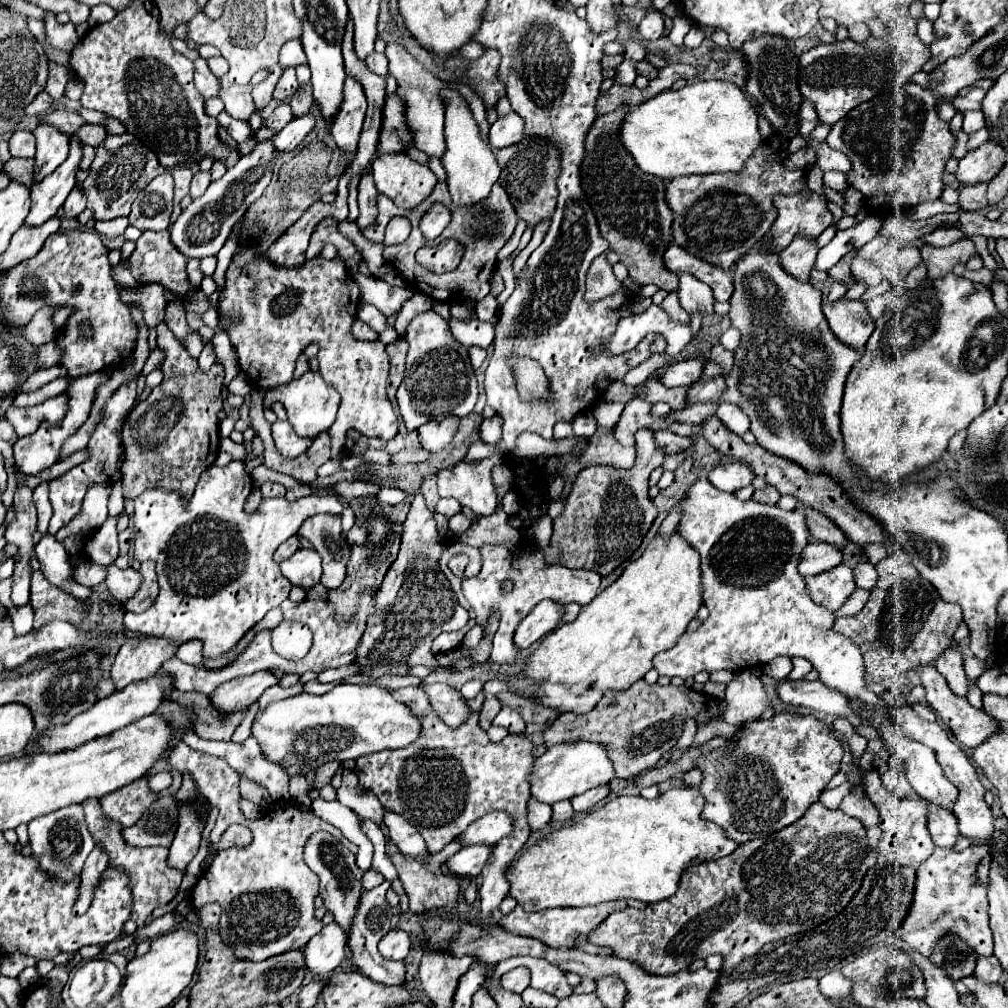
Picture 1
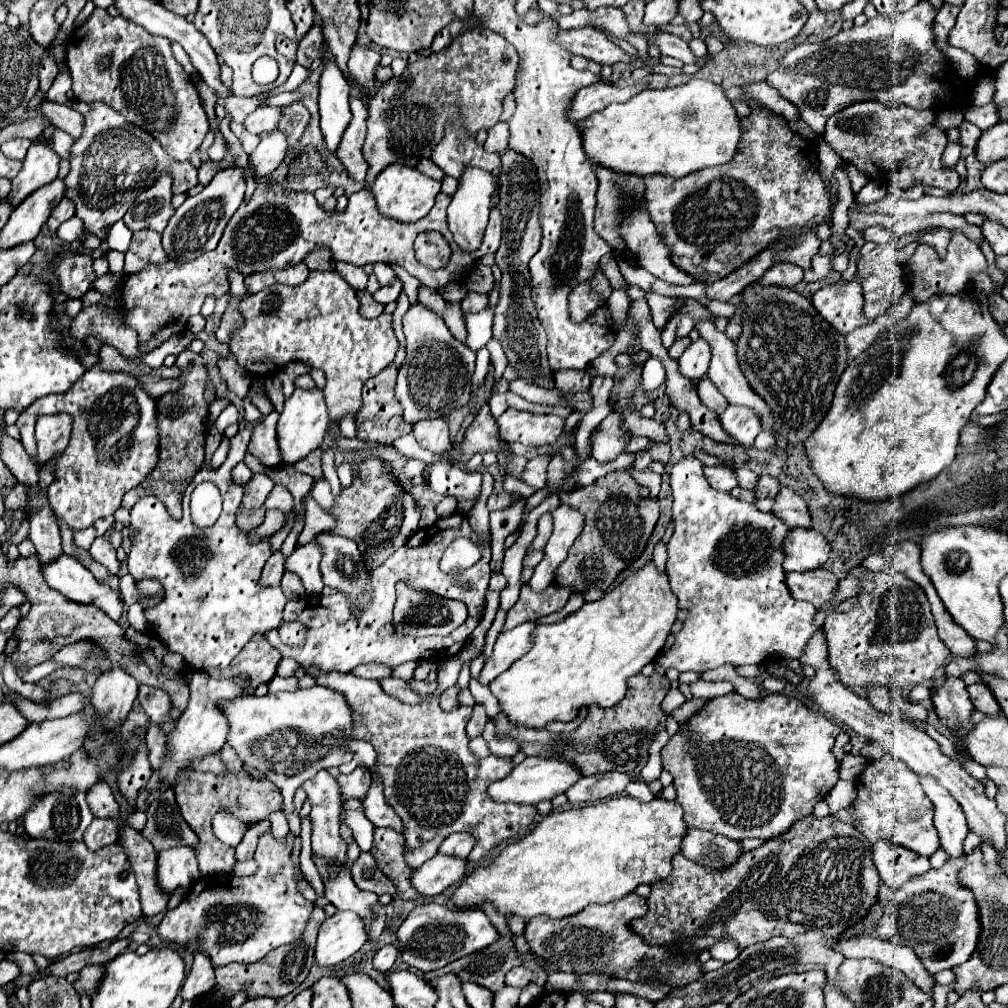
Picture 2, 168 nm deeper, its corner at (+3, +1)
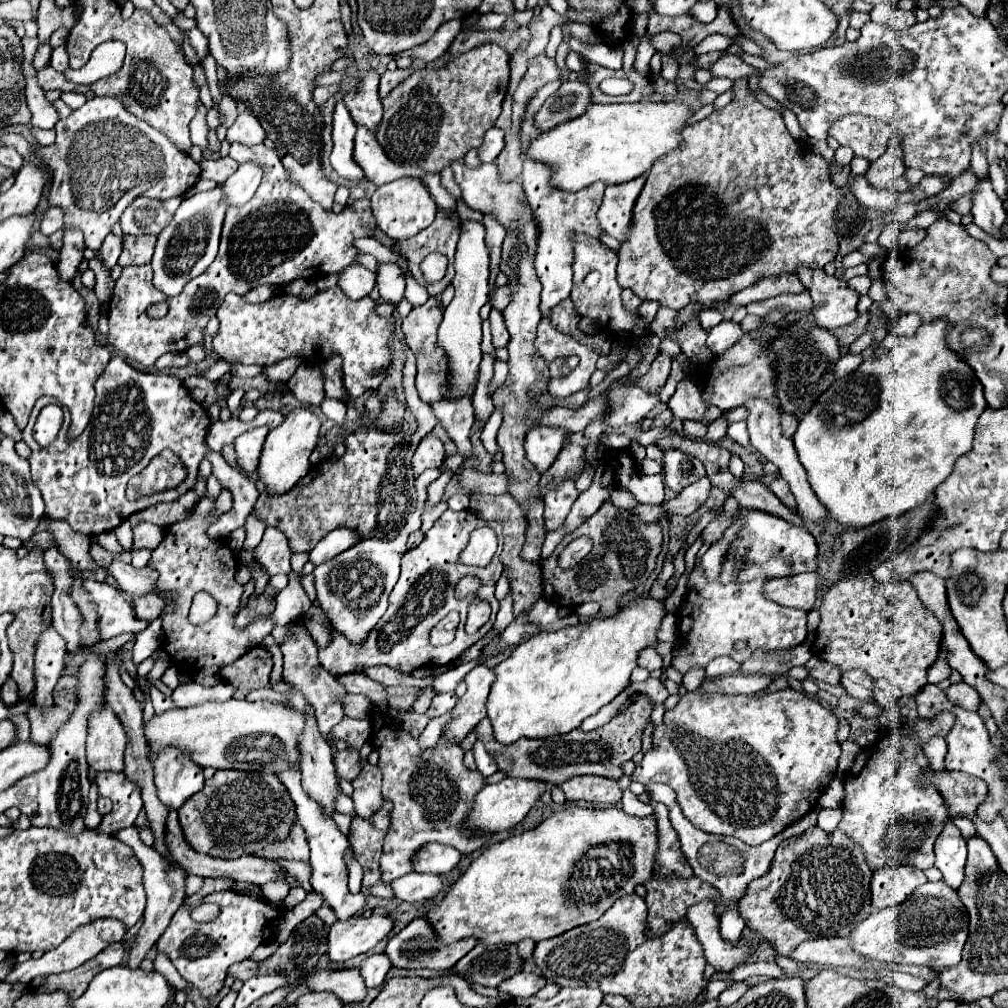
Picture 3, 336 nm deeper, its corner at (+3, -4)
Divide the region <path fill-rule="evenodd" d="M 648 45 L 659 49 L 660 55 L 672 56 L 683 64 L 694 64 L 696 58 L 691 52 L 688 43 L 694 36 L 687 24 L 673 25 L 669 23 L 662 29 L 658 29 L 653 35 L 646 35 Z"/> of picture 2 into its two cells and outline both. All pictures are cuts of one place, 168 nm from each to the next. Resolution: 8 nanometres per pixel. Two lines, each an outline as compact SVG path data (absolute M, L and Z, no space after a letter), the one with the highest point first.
M669 23L668 25L664 26L664 28L662 28L662 31L666 31L667 33L677 35L679 36L679 38L682 38L683 40L685 40L685 42L688 43L691 41L691 38L694 38L687 24L681 24L679 26Z
M658 29L657 33L653 35L646 35L648 45L652 45L659 49L660 55L672 56L683 62L683 64L694 64L696 58L691 52L692 50L688 46L688 42L685 42L677 35L667 33Z

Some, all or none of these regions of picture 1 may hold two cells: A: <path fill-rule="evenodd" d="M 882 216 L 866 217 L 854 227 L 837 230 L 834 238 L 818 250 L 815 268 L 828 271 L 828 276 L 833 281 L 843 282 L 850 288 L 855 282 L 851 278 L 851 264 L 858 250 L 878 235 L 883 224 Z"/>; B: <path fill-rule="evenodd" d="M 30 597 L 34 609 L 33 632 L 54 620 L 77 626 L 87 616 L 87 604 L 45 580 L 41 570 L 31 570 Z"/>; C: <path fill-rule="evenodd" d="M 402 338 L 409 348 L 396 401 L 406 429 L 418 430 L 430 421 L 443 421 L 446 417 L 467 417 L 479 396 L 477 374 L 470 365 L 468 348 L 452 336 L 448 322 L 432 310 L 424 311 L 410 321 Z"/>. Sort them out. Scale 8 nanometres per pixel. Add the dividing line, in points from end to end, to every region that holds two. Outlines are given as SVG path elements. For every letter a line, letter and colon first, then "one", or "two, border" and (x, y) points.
A: two, border (858, 249), (852, 248), (846, 252), (827, 270)
B: one
C: one

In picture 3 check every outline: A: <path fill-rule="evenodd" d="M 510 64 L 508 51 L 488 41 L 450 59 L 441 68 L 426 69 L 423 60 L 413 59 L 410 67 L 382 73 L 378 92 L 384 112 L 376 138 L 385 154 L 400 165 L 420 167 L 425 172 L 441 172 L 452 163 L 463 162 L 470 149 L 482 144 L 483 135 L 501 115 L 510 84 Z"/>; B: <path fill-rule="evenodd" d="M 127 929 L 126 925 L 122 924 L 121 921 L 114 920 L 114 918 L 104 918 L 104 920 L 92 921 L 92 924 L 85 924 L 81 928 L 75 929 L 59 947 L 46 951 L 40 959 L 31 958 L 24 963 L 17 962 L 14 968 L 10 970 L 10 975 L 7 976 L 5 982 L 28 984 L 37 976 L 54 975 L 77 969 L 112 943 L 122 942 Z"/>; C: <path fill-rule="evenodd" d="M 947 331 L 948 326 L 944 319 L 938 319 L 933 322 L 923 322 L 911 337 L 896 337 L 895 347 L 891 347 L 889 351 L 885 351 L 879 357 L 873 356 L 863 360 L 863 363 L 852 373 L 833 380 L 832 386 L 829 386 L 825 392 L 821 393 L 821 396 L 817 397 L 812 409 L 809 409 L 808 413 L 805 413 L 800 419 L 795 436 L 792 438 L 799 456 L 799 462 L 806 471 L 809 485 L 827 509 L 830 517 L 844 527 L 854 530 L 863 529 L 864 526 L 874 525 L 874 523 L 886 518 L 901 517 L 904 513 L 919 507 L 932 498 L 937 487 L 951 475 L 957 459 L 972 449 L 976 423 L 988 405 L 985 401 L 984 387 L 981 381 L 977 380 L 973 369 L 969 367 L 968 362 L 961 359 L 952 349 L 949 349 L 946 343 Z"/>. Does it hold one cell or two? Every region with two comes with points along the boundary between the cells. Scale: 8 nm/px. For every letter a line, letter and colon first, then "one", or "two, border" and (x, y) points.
A: two, border (425, 68), (415, 69), (382, 100)
B: one
C: one

